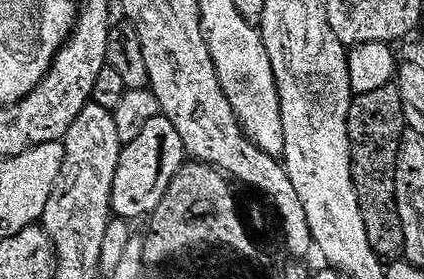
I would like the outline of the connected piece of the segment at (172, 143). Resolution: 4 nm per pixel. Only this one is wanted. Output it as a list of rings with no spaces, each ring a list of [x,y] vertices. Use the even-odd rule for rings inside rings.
[[[164,115],[153,118],[145,130],[133,138],[133,142],[124,144],[123,152],[117,162],[117,170],[111,195],[111,211],[120,220],[136,222],[149,218],[161,206],[161,198],[165,198],[165,190],[169,190],[169,182],[181,171],[185,163],[185,153],[181,134],[177,134],[177,126],[169,122]]]

